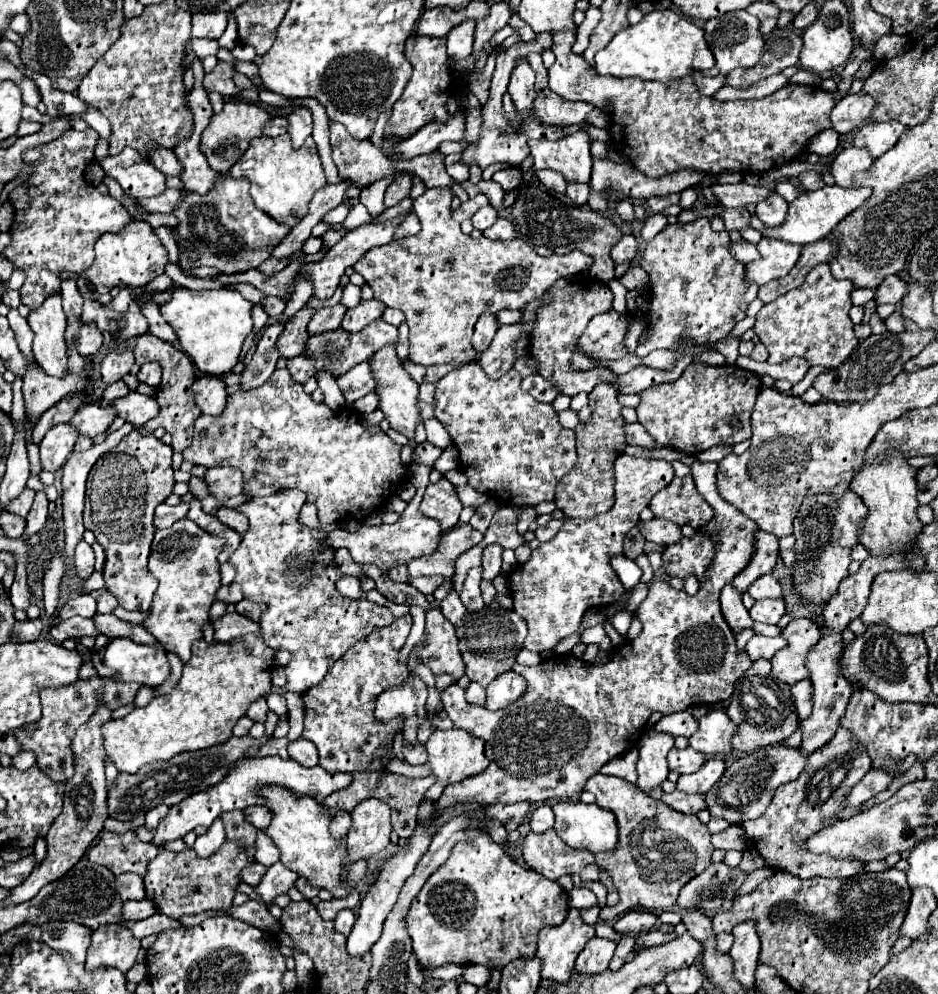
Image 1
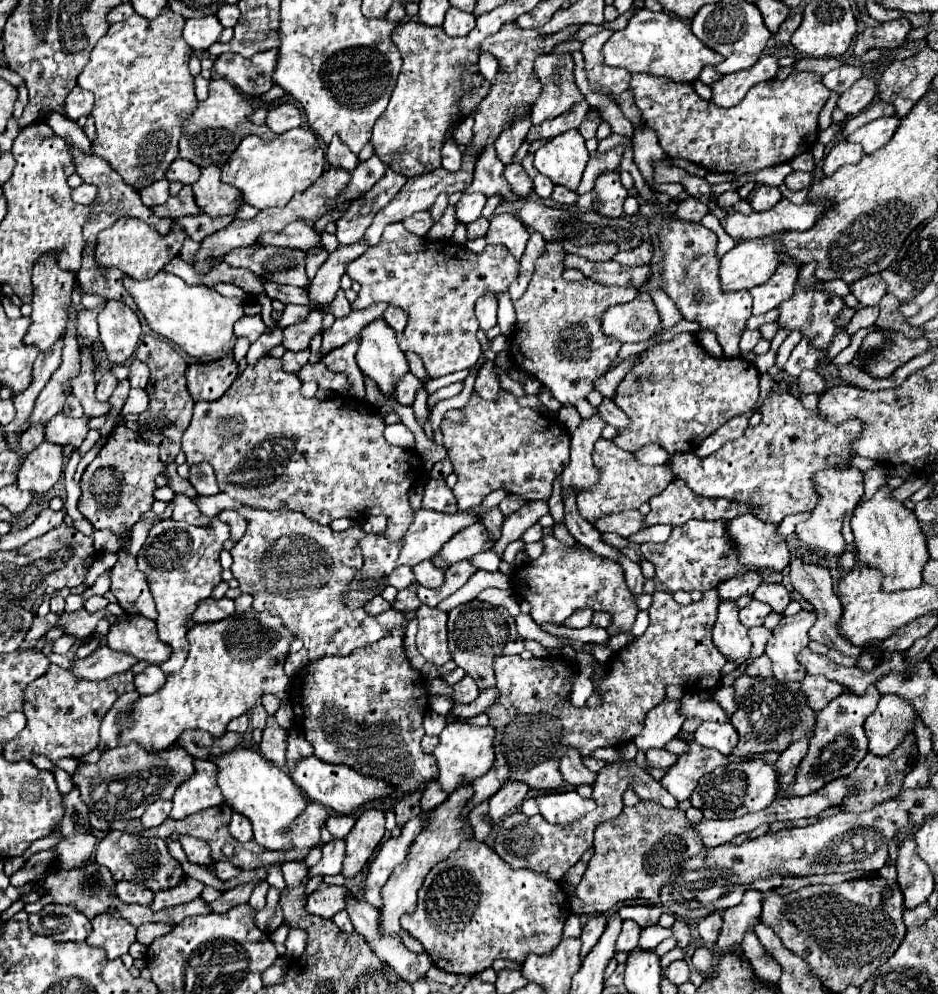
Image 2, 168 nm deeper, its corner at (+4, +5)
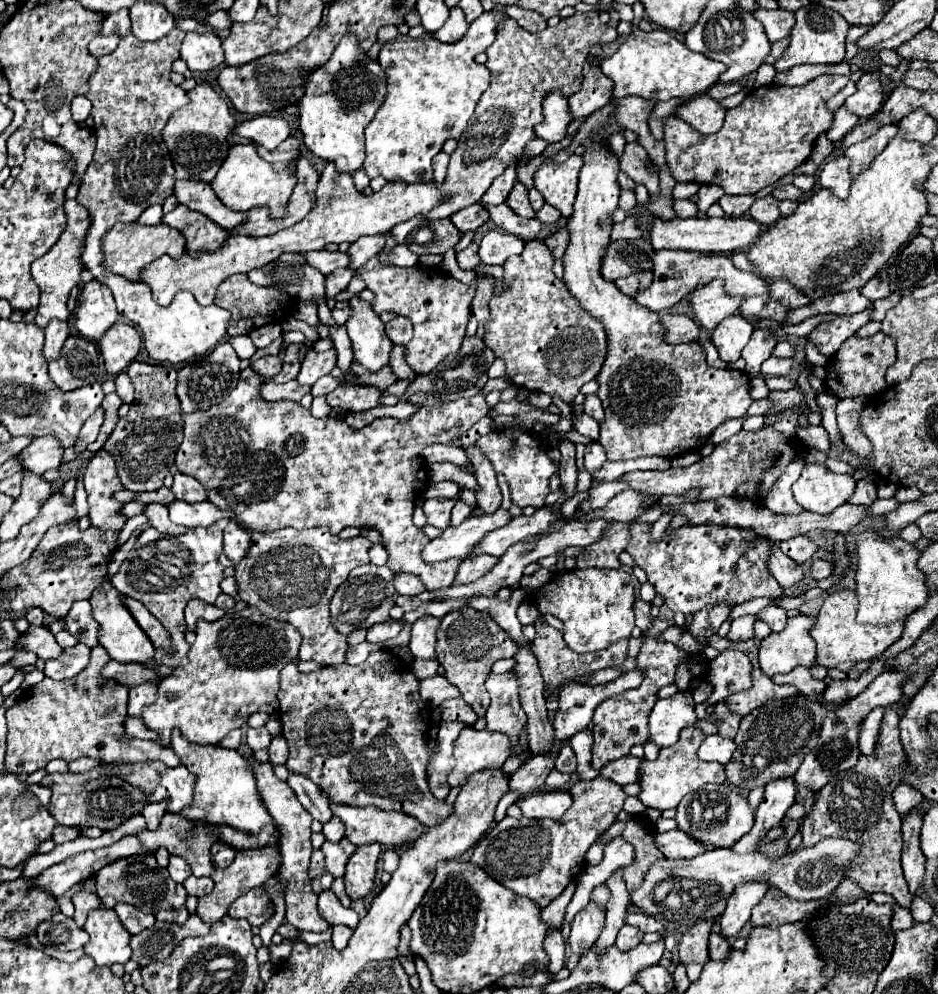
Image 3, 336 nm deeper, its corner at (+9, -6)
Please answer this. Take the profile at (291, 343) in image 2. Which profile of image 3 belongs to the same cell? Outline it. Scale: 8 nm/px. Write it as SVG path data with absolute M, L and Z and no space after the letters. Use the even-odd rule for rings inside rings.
M263 356L251 364L251 368L257 374L265 376L265 380L271 380L281 370L281 366L283 366L283 362L279 360L279 356Z

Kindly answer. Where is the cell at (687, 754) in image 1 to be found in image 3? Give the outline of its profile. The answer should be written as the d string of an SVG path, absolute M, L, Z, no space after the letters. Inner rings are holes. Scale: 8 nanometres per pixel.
M623 756L619 760L613 760L613 764L607 764L601 768L601 776L617 782L617 784L629 784L629 782L639 782L641 778L641 762L643 758L633 758L633 756Z

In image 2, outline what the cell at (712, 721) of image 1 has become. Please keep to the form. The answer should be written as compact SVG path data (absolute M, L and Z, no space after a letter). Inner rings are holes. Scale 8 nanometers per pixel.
M704 721L696 733L694 733L696 743L716 749L722 755L730 755L734 751L734 747L738 745L738 733L732 727L732 723L712 723L712 721Z

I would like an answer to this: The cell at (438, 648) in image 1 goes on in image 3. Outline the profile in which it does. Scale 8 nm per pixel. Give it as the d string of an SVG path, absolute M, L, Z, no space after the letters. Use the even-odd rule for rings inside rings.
M421 616L413 628L411 628L411 640L409 640L409 652L413 658L423 658L423 660L435 660L435 644L437 644L437 630L439 630L439 618L435 616Z

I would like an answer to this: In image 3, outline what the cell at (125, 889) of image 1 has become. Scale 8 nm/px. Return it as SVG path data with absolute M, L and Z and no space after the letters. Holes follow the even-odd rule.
M115 904L115 912L119 916L119 920L123 922L123 926L131 932L131 934L137 934L141 932L143 928L151 928L155 924L155 916L153 914L145 914L143 910L135 908L133 904Z

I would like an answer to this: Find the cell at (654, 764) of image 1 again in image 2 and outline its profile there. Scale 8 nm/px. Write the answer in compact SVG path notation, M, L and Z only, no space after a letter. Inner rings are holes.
M666 697L662 703L658 703L654 709L648 711L644 729L638 737L634 737L634 743L640 751L662 749L666 747L668 741L672 741L680 733L684 721L686 717L678 713L678 701Z

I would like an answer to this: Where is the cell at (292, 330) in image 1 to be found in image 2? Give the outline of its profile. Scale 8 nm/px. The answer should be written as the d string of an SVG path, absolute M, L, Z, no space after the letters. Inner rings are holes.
M362 239L354 245L340 245L336 251L332 251L328 255L328 259L322 263L322 267L318 269L314 281L308 289L310 301L320 303L320 305L332 303L336 291L340 289L340 279L346 273L346 265L350 265L350 261L354 261L362 253L366 253L366 249L368 249L368 245Z

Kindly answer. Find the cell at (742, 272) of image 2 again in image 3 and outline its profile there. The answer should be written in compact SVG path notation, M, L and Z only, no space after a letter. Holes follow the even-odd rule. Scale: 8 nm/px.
M711 280L705 288L693 292L689 302L697 316L697 322L705 330L713 330L719 320L737 312L741 304L741 296L729 296L725 292L723 280Z

